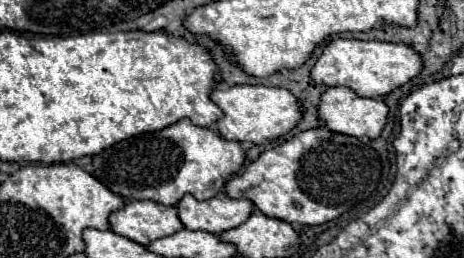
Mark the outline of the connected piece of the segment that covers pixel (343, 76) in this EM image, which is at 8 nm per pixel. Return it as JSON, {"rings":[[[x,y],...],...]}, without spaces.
{"rings":[[[333,40],[323,48],[323,54],[311,70],[311,78],[325,86],[347,86],[359,96],[381,98],[395,88],[413,80],[423,68],[421,54],[403,42],[379,42],[379,40]]]}

